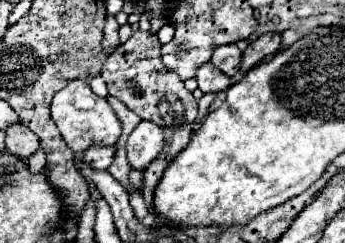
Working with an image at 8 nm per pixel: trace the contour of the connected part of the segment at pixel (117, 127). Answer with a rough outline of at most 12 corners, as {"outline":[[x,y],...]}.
{"outline":[[84,80],[56,92],[52,120],[76,154],[116,144],[122,124]]}

